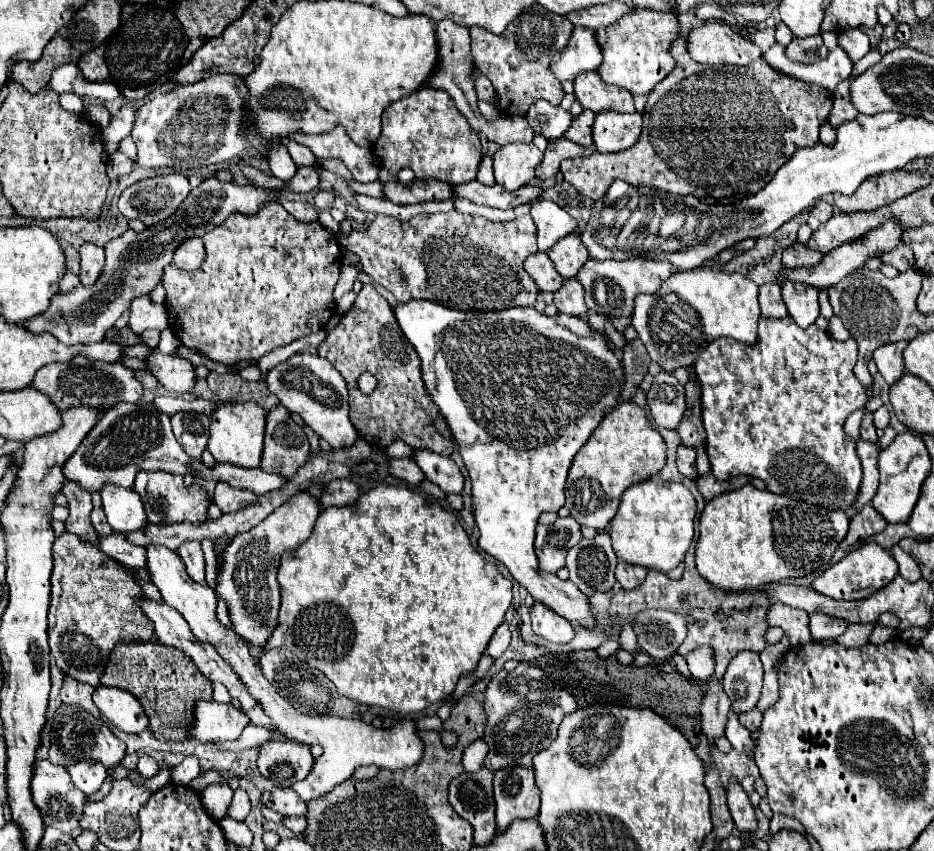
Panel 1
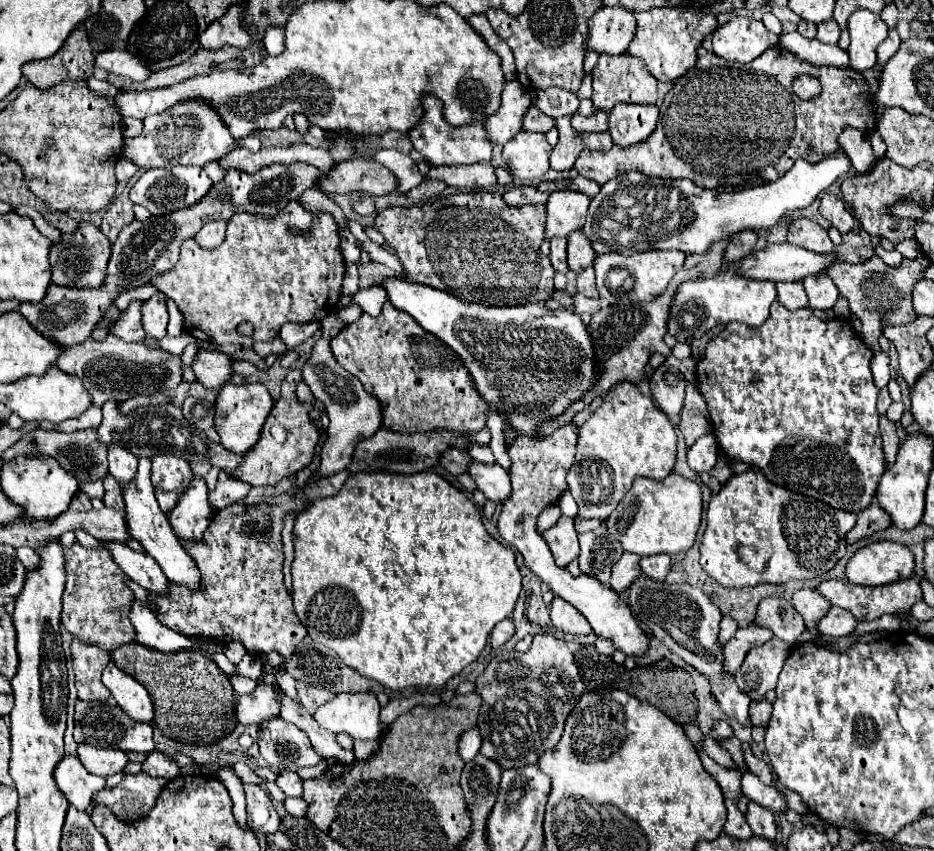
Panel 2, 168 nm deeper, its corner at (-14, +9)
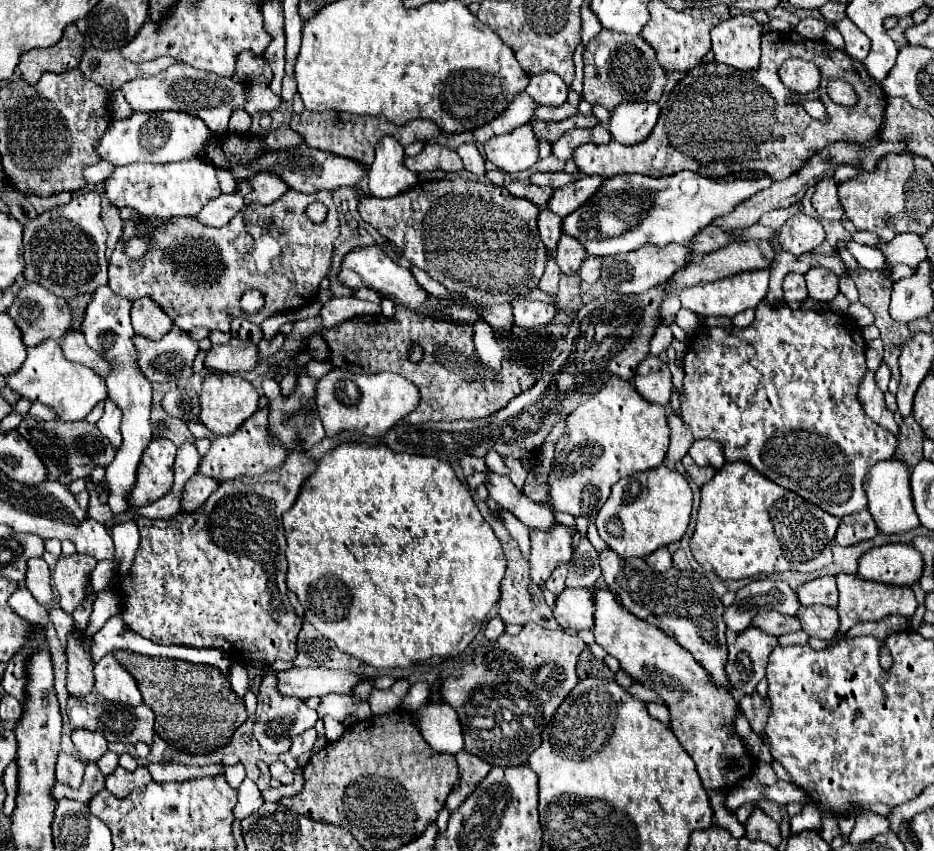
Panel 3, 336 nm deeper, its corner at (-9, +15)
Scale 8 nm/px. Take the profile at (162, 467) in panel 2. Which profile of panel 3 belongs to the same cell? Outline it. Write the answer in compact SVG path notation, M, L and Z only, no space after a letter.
M154 437L138 465L138 483L130 493L130 503L144 507L170 491L174 481L176 445L166 437Z

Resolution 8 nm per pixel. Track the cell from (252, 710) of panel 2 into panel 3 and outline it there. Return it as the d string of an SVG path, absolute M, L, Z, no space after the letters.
M298 669L278 671L278 691L286 697L322 697L328 693L350 693L352 687L362 681L362 677L350 671L332 671L332 669Z

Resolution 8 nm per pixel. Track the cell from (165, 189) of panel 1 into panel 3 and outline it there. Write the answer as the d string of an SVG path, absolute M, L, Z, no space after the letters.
M204 159L196 161L178 161L178 163L164 163L164 165L150 165L150 163L134 163L118 167L106 179L106 195L118 207L132 207L146 217L160 217L172 219L190 215L194 217L210 199L220 195L220 187L216 181L214 165Z

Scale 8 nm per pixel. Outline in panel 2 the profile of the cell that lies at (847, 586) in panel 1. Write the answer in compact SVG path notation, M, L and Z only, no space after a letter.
M879 541L859 549L847 563L847 581L855 585L887 585L915 573L909 547L893 541Z

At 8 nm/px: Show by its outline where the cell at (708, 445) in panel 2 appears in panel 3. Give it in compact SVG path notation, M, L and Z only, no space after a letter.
M696 439L694 445L690 447L688 455L696 461L696 465L704 467L710 465L714 469L720 469L724 465L724 455L722 455L722 447L716 441L710 439Z

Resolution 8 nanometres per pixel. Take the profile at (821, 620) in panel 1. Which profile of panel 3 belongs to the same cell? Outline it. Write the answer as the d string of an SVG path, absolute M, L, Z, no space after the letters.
M826 605L800 607L796 617L798 621L802 621L802 629L810 637L818 637L818 639L832 639L840 627L838 611Z

